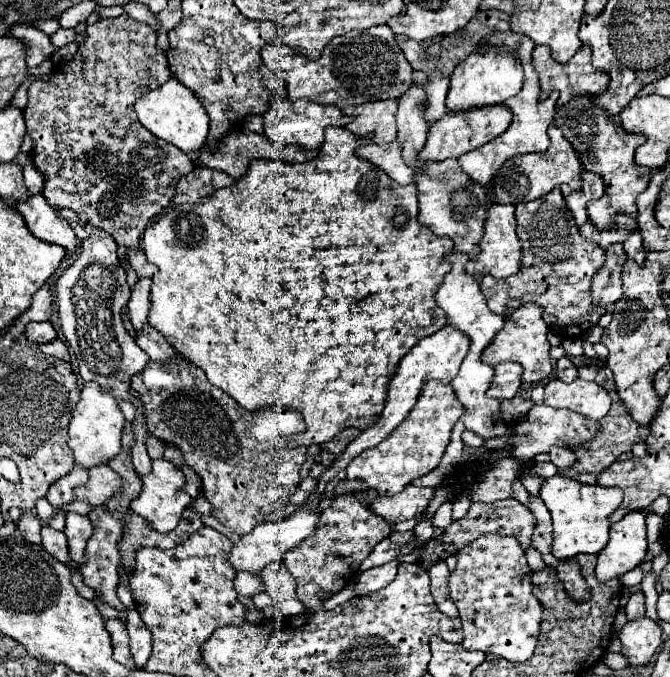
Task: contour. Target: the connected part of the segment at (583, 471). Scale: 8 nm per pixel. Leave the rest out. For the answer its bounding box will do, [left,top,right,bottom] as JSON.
[557,370,649,484]

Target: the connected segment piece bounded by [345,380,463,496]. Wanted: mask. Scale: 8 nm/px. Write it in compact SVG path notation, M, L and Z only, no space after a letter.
M435 380L427 382L419 394L415 408L409 416L375 448L361 452L345 468L349 480L361 480L373 488L379 496L399 494L411 480L431 472L443 458L445 448L451 440L451 430L463 416L463 406L455 398L451 384L439 384Z

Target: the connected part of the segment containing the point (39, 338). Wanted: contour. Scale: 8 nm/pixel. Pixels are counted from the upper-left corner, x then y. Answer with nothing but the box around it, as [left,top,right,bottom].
[25,322,57,344]

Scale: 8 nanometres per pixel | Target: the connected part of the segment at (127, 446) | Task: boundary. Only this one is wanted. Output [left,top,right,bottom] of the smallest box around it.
[79,422,141,620]

